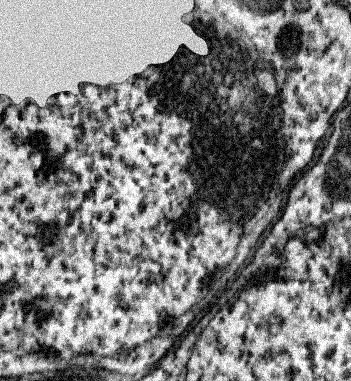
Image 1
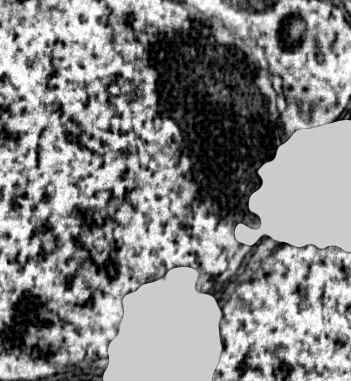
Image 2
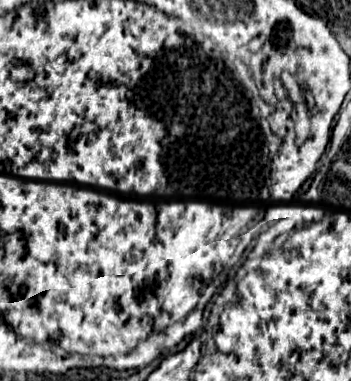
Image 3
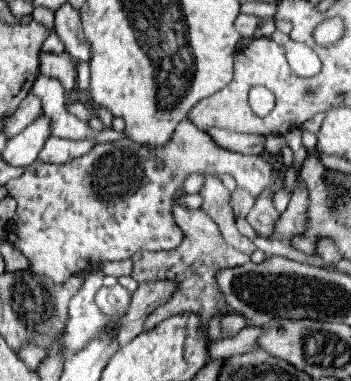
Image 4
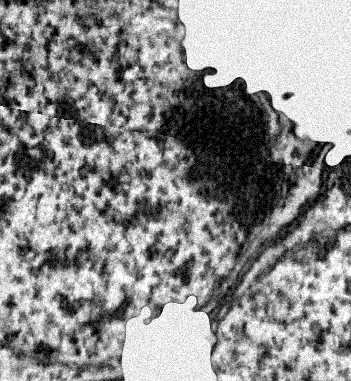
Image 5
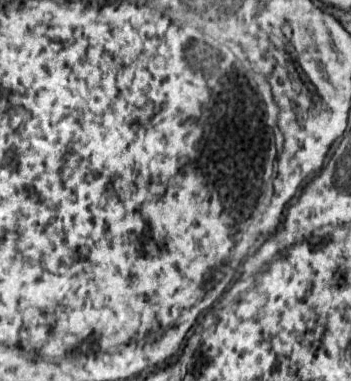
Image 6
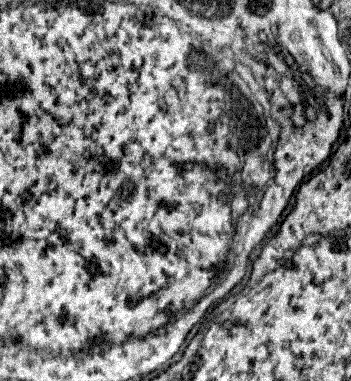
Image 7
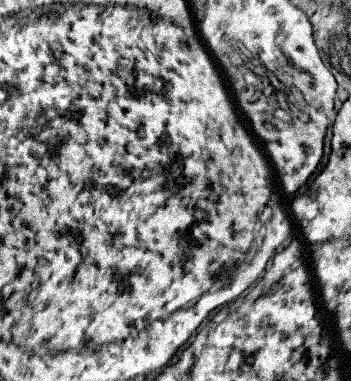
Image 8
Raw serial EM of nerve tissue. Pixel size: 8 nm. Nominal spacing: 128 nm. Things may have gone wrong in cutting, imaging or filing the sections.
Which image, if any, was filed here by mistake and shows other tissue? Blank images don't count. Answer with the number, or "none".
4

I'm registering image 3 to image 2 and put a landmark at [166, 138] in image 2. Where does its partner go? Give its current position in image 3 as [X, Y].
[155, 154]

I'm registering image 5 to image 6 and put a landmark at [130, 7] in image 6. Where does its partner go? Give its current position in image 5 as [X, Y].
[121, 4]

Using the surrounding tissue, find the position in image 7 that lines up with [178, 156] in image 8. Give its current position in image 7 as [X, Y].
[157, 164]

